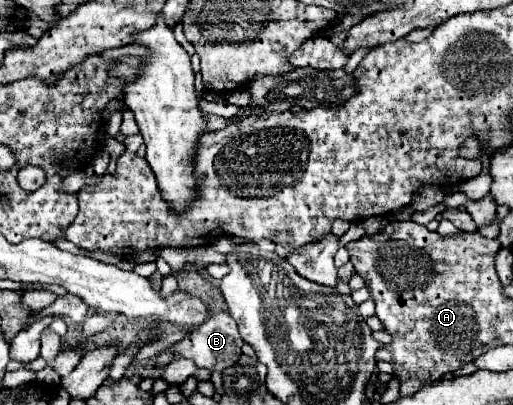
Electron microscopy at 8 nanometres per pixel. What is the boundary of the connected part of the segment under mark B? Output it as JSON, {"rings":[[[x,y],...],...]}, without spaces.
{"rings":[[[222,310],[214,316],[210,316],[204,324],[200,324],[198,328],[190,330],[182,340],[174,342],[172,346],[168,346],[166,350],[174,354],[174,358],[188,358],[192,360],[198,368],[206,368],[206,370],[212,370],[212,372],[222,372],[224,368],[236,364],[242,356],[242,346],[244,346],[244,340],[240,338],[238,334],[238,324],[236,320],[232,320],[232,316]]]}

